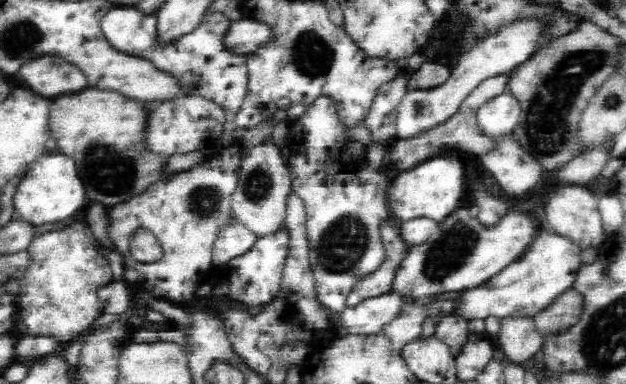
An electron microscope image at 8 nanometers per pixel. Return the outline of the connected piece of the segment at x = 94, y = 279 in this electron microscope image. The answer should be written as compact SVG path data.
M74 222L72 226L64 227L59 231L50 230L50 232L36 234L26 250L29 265L24 276L16 281L19 288L17 316L19 322L28 325L30 337L46 337L64 347L89 331L92 323L104 314L99 290L113 281L112 270L108 260L96 250L96 246L92 246L86 234L86 227L88 226L84 222Z

